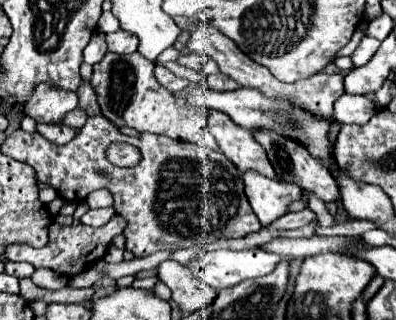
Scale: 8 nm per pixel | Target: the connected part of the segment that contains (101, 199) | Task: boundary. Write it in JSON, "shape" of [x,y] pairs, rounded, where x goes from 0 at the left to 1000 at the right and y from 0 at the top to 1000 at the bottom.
{"shape":[[[240,594],[235,606],[220,613],[220,638],[230,650],[260,650],[260,644],[285,644],[285,619],[270,594]]]}

